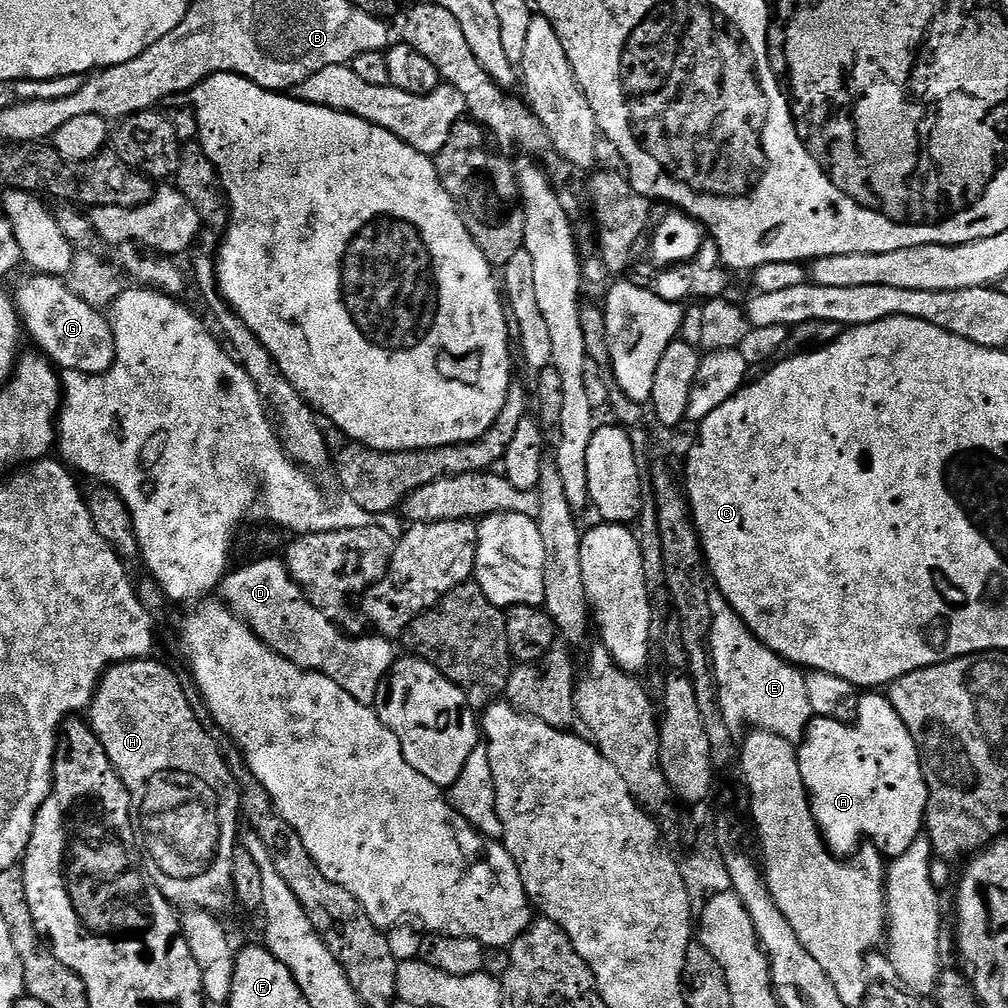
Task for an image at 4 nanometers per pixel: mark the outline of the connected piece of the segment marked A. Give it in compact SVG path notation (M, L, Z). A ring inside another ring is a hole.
M884 694L861 695L858 700L859 704L860 709L856 712L856 724L843 724L844 720L840 718L813 719L798 748L800 773L802 774L804 788L808 791L808 802L812 805L812 819L816 821L816 826L820 829L820 835L824 837L824 843L840 858L851 857L861 847L859 844L863 836L869 836L877 844L873 844L877 849L898 848L896 850L905 850L922 836L922 829L925 827L928 814L928 787L924 781L924 766L920 763L920 751L916 749L916 740L910 734L910 730L906 730L902 718L898 718L898 710L894 710L894 706L888 700L887 695Z

